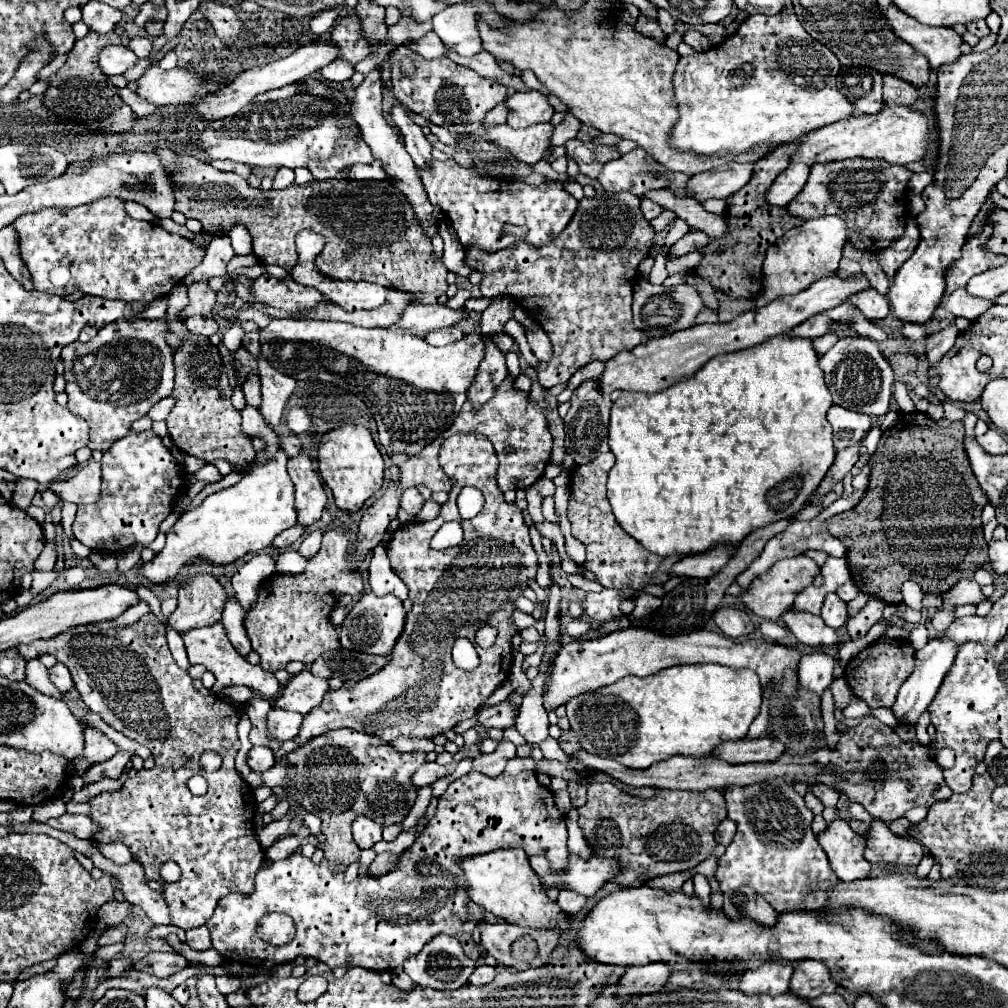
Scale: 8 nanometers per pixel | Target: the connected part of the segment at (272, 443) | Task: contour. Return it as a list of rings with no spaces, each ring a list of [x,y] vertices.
[[[246,405],[242,409],[242,427],[248,435],[254,435],[254,437],[260,437],[266,441],[266,457],[270,459],[276,451],[278,451],[278,437],[274,435],[274,431],[264,423],[264,417],[260,415],[260,411],[256,407],[250,407]]]

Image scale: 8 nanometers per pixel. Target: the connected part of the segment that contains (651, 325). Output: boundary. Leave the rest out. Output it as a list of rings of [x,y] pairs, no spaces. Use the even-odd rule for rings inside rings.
[[[640,281],[640,283],[636,283],[636,289],[634,289],[634,301],[632,301],[634,325],[636,325],[636,329],[640,329],[652,337],[662,337],[666,333],[670,335],[674,331],[692,327],[694,317],[702,307],[704,307],[702,297],[688,283],[676,285],[676,287],[664,287],[664,285],[652,285],[648,281]]]

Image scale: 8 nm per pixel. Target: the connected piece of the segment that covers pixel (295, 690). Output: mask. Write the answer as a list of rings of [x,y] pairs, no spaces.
[[[304,669],[286,683],[286,687],[274,699],[274,707],[308,715],[316,705],[320,705],[326,691],[328,681],[314,677],[308,669]]]

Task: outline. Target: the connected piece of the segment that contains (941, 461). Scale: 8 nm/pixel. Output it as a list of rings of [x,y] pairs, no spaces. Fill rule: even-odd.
[[[914,411],[902,413],[894,427],[880,437],[876,453],[870,457],[870,485],[860,503],[842,515],[832,517],[828,527],[846,545],[846,561],[852,581],[862,593],[876,595],[890,605],[902,603],[900,587],[912,579],[920,583],[924,593],[946,593],[960,579],[974,579],[974,571],[988,561],[986,541],[982,533],[982,509],[988,503],[980,489],[964,449],[964,425],[958,421],[934,421],[928,415]]]

